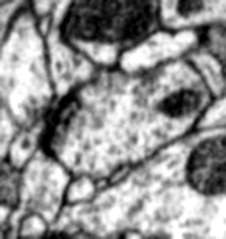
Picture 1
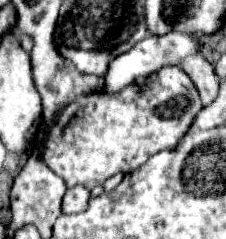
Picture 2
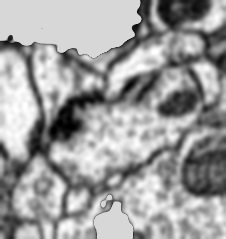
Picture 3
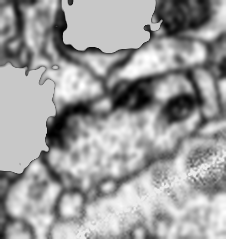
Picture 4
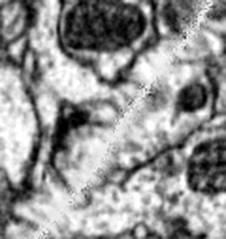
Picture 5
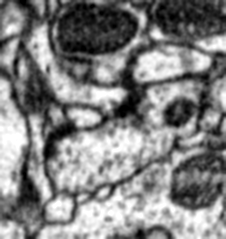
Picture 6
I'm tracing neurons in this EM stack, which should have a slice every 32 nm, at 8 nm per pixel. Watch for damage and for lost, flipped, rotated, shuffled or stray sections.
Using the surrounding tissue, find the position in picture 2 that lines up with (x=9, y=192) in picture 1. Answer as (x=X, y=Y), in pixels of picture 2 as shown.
(x=4, y=208)

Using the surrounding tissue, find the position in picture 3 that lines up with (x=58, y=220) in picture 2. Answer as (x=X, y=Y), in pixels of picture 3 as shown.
(x=60, y=220)

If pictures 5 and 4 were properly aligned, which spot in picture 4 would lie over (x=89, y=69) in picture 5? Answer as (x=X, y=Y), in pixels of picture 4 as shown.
(x=87, y=68)

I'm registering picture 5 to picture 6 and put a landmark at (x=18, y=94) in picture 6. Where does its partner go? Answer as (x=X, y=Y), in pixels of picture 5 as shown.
(x=28, y=90)

